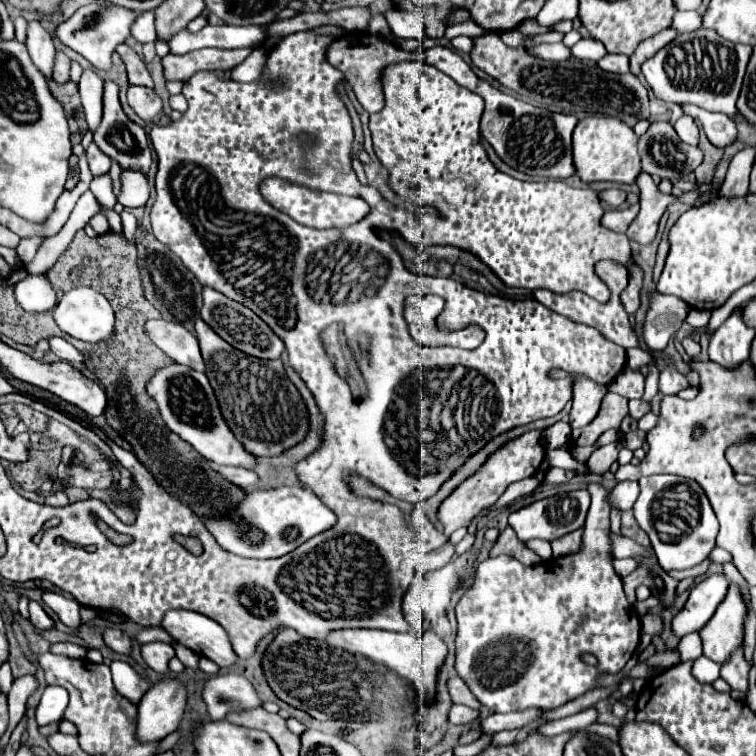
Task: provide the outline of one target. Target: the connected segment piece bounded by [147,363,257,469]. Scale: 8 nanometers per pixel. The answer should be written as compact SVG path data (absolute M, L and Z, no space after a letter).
M171 363L167 367L155 369L147 383L147 393L155 399L159 407L159 415L167 429L177 433L183 441L187 441L197 453L201 453L205 459L215 461L219 465L239 465L239 467L255 467L257 459L251 453L245 453L243 445L235 441L235 437L229 433L229 427L225 425L225 419L221 417L215 393L209 385L209 379L205 373L199 373L187 365Z

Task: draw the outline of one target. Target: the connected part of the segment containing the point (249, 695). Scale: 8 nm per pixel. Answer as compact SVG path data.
M225 673L225 675L217 675L213 679L207 679L203 683L201 695L203 695L203 701L207 703L209 719L223 719L231 711L249 711L249 709L257 709L263 705L257 691L253 689L253 685L239 673Z

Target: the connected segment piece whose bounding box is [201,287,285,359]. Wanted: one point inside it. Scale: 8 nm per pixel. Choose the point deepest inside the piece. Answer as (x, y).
(239, 326)

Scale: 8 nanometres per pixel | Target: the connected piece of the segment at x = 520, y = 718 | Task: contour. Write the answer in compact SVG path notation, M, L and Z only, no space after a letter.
M527 709L527 711L517 711L517 713L491 713L489 717L479 721L479 729L483 735L495 735L503 729L517 729L525 727L531 721L539 719L539 709Z

